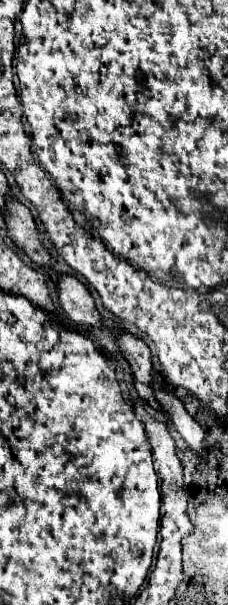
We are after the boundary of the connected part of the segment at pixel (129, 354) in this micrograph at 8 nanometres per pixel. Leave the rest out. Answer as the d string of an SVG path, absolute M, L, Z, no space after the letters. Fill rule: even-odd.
M118 333L118 345L122 355L130 361L130 369L134 375L134 385L136 391L142 399L148 401L148 405L156 411L164 411L162 405L156 401L156 391L152 387L154 381L154 367L152 367L152 357L150 357L150 349L144 341L140 341L136 335L132 333Z

